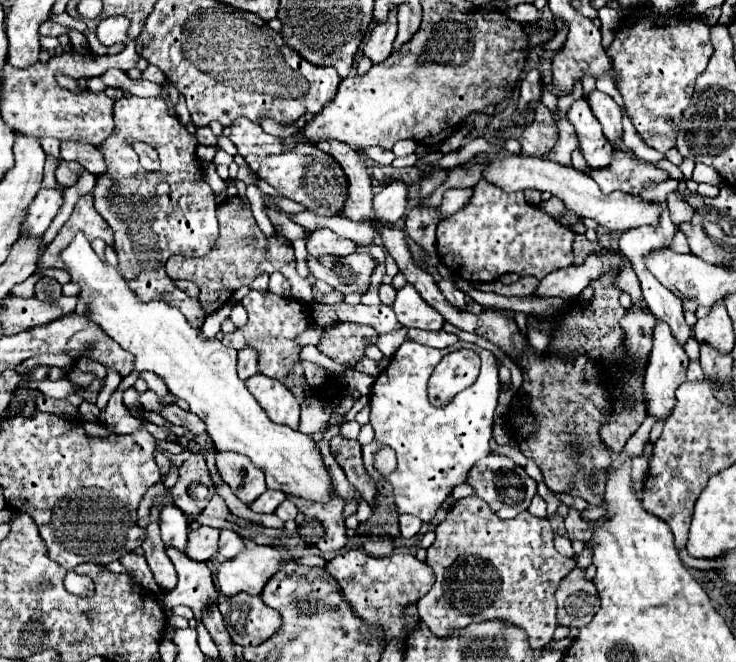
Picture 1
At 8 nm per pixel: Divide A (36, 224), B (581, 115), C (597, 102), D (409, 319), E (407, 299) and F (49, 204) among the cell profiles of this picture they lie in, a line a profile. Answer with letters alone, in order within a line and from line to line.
A F
B
C
D E

